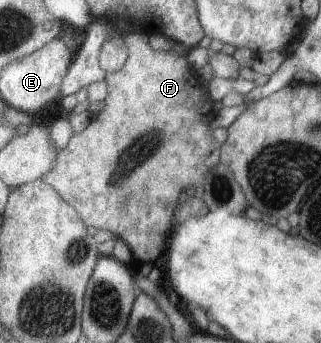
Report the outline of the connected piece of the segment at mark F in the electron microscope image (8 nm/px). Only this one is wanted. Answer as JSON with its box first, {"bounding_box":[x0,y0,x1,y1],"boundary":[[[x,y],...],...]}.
{"bounding_box":[42,30,221,263],"boundary":[[[140,30],[136,33],[124,34],[124,44],[128,47],[129,54],[126,60],[126,64],[117,70],[116,72],[107,73],[105,81],[108,86],[108,94],[105,97],[105,106],[93,115],[88,128],[74,133],[70,137],[70,142],[64,150],[60,150],[58,156],[56,156],[56,162],[54,162],[54,168],[42,176],[42,180],[46,184],[50,184],[58,194],[68,203],[76,209],[76,212],[80,214],[80,217],[84,221],[86,226],[94,226],[97,229],[106,229],[113,232],[113,234],[122,238],[126,244],[130,247],[135,258],[143,263],[152,262],[162,254],[166,252],[166,248],[169,243],[170,233],[173,231],[175,225],[175,209],[178,205],[180,194],[187,186],[194,186],[197,188],[203,185],[206,173],[213,166],[218,166],[221,163],[221,145],[214,140],[212,136],[213,127],[210,126],[210,122],[214,120],[217,112],[214,109],[214,102],[210,96],[210,89],[207,89],[202,85],[200,75],[194,70],[188,62],[188,53],[176,52],[176,50],[166,50],[162,52],[160,50],[154,50],[149,43],[149,33],[141,32]]]}

